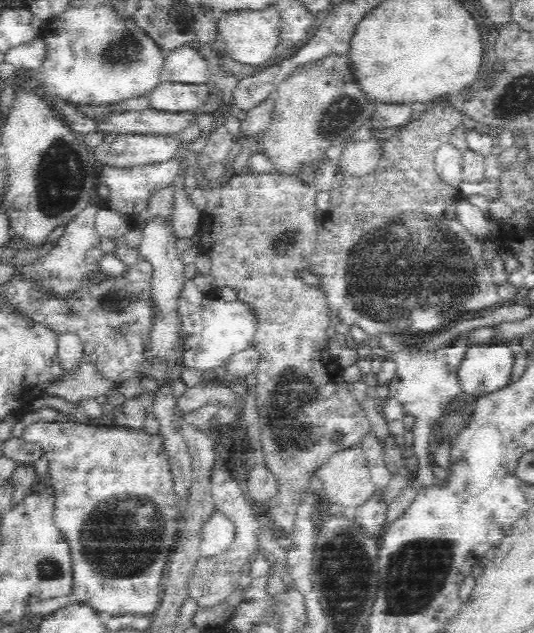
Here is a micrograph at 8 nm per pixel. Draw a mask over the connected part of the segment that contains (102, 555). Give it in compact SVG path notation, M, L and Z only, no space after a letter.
M69 420L67 422L36 422L35 424L30 424L23 430L22 434L23 440L25 442L30 442L33 444L37 444L37 446L40 446L40 448L43 450L43 455L47 459L47 462L49 463L49 487L52 488L54 496L55 496L55 503L54 503L54 509L53 509L53 515L54 515L54 524L56 525L56 528L62 533L62 536L65 538L65 541L67 542L67 545L69 545L70 548L70 557L72 558L72 569L73 569L73 586L72 586L72 592L69 598L70 604L85 604L86 606L89 606L93 611L95 611L97 614L100 614L101 616L127 616L127 615L133 615L133 616L149 616L155 612L156 608L159 608L160 604L160 596L163 592L162 590L162 574L163 570L165 568L165 564L167 564L168 557L170 556L170 553L172 552L175 543L177 540L175 539L175 536L179 536L179 533L177 532L177 528L175 528L175 524L178 524L178 516L179 516L179 507L178 507L178 497L176 496L175 490L174 490L174 483L173 483L173 476L170 472L170 465L166 456L166 451L164 450L163 441L161 441L161 437L159 437L159 434L157 435L147 435L143 429L139 430L131 430L127 427L122 427L119 425L108 427L105 426L97 426L97 425L85 425L84 423L78 423L74 420Z

